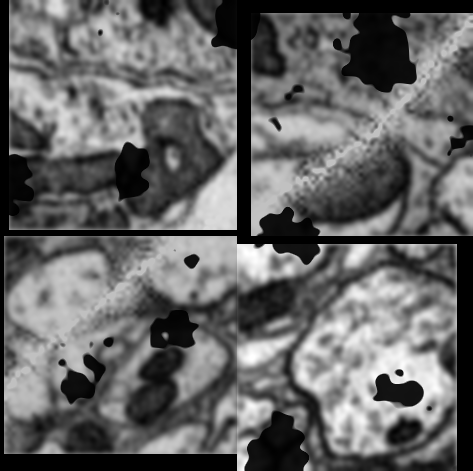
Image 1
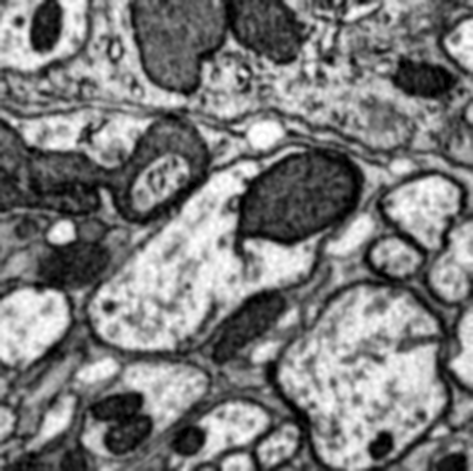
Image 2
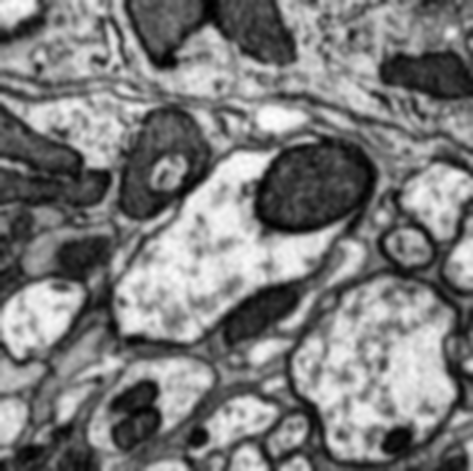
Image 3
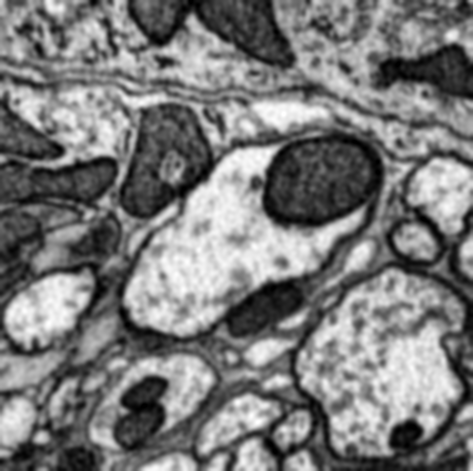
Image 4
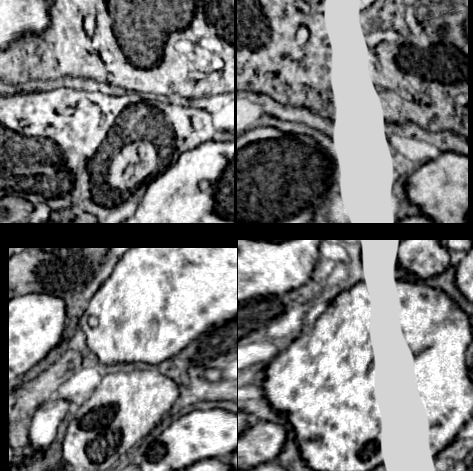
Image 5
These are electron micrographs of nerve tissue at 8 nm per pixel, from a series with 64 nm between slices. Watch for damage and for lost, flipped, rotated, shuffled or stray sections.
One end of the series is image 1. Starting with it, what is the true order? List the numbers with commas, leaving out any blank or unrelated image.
1, 4, 3, 5, 2

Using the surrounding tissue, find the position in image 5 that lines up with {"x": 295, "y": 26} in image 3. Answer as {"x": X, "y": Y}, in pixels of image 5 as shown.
{"x": 271, "y": 14}

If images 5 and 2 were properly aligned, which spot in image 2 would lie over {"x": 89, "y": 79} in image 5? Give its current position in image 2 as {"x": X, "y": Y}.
{"x": 114, "y": 91}

